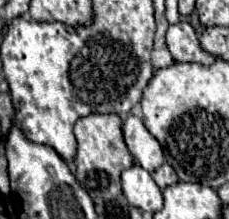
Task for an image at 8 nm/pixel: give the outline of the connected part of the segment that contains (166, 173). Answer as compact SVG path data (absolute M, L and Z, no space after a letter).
M166 163L166 165L162 165L160 169L156 169L154 173L152 173L152 177L154 177L154 181L156 181L156 185L160 187L160 189L164 189L164 187L170 187L170 185L176 185L178 183L178 177L176 177L176 173L174 173L174 169Z

